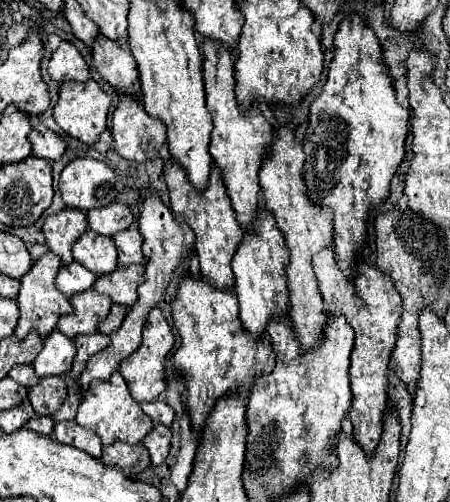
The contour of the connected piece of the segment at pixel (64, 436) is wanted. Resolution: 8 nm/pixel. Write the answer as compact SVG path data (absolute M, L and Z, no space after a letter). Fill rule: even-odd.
M61 420L61 422L55 422L53 434L55 434L57 442L79 448L79 450L91 454L93 458L101 458L101 448L103 446L99 442L99 436L91 428L79 426L75 420L71 420L71 422Z

